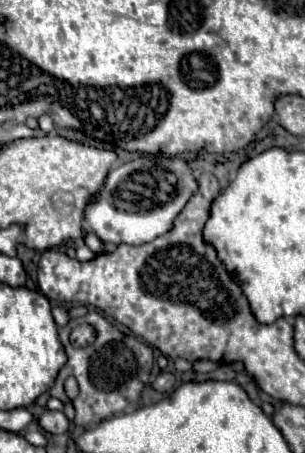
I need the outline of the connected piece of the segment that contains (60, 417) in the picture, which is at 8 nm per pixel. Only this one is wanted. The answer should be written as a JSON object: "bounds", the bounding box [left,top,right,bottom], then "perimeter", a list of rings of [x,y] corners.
{"bounds":[38,411,70,433],"perimeter":[[[44,411],[40,417],[38,417],[38,425],[48,431],[48,433],[64,433],[70,425],[70,421],[66,419],[66,415],[62,411]]]}

